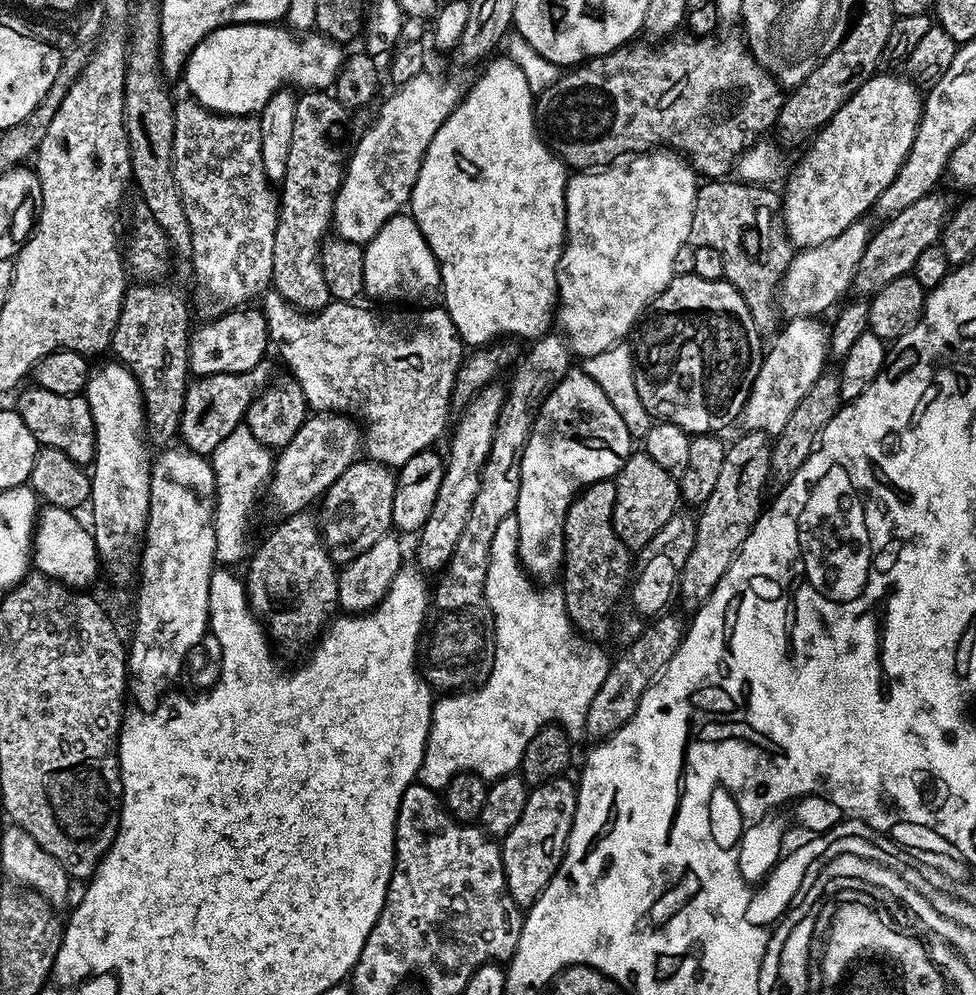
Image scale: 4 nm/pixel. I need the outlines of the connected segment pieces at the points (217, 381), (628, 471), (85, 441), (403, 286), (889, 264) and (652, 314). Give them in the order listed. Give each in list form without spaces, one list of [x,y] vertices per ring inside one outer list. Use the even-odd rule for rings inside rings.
[[[262,362],[249,372],[214,374],[193,379],[188,385],[184,413],[180,419],[178,436],[184,439],[181,440],[183,447],[197,452],[199,456],[211,457],[214,449],[222,446],[222,442],[226,442],[226,438],[230,438],[230,434],[234,434],[234,430],[245,423],[248,408],[254,398],[268,387],[273,376],[268,362]]]
[[[643,450],[633,451],[632,457],[622,466],[622,470],[615,476],[616,501],[612,525],[622,538],[622,542],[629,550],[639,550],[670,522],[670,518],[681,507],[680,485],[677,477],[666,474],[654,458],[650,458]]]
[[[24,386],[15,396],[14,411],[22,418],[22,422],[26,422],[26,427],[30,429],[30,434],[34,434],[37,445],[62,450],[62,454],[66,454],[74,462],[91,465],[96,458],[96,431],[90,406],[83,395],[54,394],[54,390]]]
[[[401,214],[392,216],[378,230],[378,234],[369,244],[363,245],[364,249],[364,292],[367,295],[377,296],[380,300],[417,300],[417,305],[432,306],[441,299],[440,271],[436,265],[434,254],[422,238],[415,220],[411,215]]]
[[[933,190],[927,196],[918,198],[918,202],[906,206],[906,210],[895,212],[891,218],[885,219],[880,229],[871,233],[866,250],[862,250],[860,265],[856,277],[852,279],[852,288],[861,297],[871,297],[873,292],[882,290],[894,282],[894,278],[902,278],[911,273],[914,262],[922,255],[926,246],[934,246],[940,238],[940,231],[948,221],[950,203],[944,196],[939,196],[939,191]]]
[[[673,276],[672,280],[665,288],[652,299],[652,303],[644,309],[639,320],[636,321],[636,327],[630,336],[630,347],[632,353],[632,370],[634,386],[638,390],[638,398],[642,406],[646,406],[648,413],[657,421],[668,420],[674,426],[686,430],[692,436],[706,436],[709,434],[723,433],[723,428],[728,428],[732,423],[741,419],[744,404],[748,401],[750,390],[754,386],[754,378],[758,378],[760,364],[764,361],[765,345],[762,343],[762,334],[754,326],[754,318],[750,318],[750,310],[738,294],[738,290],[727,279],[707,280],[697,276]]]

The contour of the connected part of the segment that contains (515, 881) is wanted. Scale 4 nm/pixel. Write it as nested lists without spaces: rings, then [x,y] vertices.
[[[568,778],[547,780],[535,785],[526,798],[522,818],[518,818],[514,830],[502,838],[504,873],[510,898],[514,898],[521,910],[532,907],[560,868],[576,813],[576,789],[577,785],[573,781],[571,784]]]

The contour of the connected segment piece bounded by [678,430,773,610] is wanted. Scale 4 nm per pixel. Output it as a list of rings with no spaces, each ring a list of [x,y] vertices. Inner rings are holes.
[[[748,430],[743,434],[745,436],[727,445],[728,453],[726,458],[722,458],[718,482],[696,516],[694,550],[690,550],[690,558],[686,558],[678,589],[678,600],[689,610],[700,608],[708,601],[710,594],[714,594],[718,582],[722,582],[722,574],[726,574],[734,562],[742,542],[746,542],[766,504],[764,487],[768,484],[768,476],[770,480],[773,475],[772,445],[763,432]]]

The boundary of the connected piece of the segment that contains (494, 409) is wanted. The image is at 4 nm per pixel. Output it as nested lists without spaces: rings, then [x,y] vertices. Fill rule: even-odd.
[[[493,382],[485,384],[467,404],[463,405],[461,412],[464,413],[456,424],[452,445],[449,446],[448,452],[446,451],[446,463],[442,474],[442,486],[438,486],[438,498],[434,498],[430,518],[426,518],[426,522],[415,537],[417,540],[414,564],[425,574],[440,574],[447,569],[454,554],[454,546],[458,546],[458,538],[462,538],[462,530],[466,530],[466,518],[470,518],[470,506],[474,506],[474,498],[478,498],[480,475],[490,454],[490,446],[494,442],[496,423],[505,399],[505,385]]]

